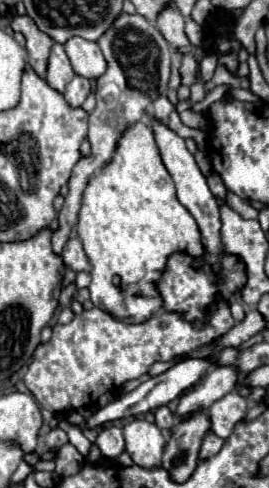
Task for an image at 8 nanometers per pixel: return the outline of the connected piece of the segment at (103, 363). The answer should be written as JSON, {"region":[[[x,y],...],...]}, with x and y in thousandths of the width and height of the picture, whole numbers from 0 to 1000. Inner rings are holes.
{"region":[[[814,613],[777,641],[777,658],[755,674],[725,674],[695,658],[680,658],[658,641],[621,641],[613,633],[591,633],[584,641],[561,645],[561,654],[532,662],[480,662],[465,666],[457,658],[420,654],[405,641],[346,629],[338,637],[309,637],[301,645],[279,645],[279,654],[257,666],[204,666],[197,670],[197,691],[182,703],[145,707],[123,723],[123,740],[93,764],[93,789],[138,818],[138,826],[212,850],[242,850],[257,842],[286,842],[301,834],[346,830],[383,805],[450,793],[472,781],[517,777],[539,768],[576,740],[636,740],[658,727],[695,727],[717,715],[740,715],[807,691],[836,686],[859,670],[874,666],[874,654],[851,641],[851,625]]]}

